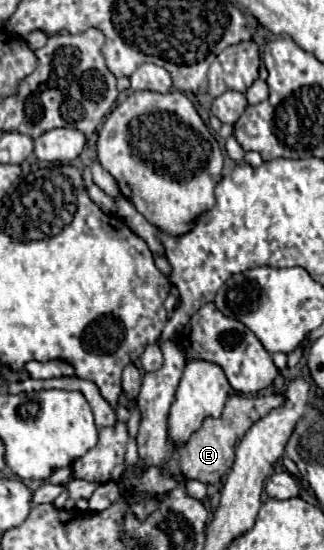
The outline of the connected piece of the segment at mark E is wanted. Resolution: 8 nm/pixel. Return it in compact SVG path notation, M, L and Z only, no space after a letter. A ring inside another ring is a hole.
M239 394L229 396L221 418L217 418L217 420L207 418L203 422L201 430L197 430L197 434L193 434L193 438L189 438L189 442L179 450L179 468L181 468L183 476L189 478L189 480L199 480L203 484L219 484L223 480L223 476L233 466L237 442L245 436L245 432L259 418L263 418L267 412L277 408L281 402L283 402L283 396L275 396L275 394L253 396L253 398L245 398L245 396L239 396Z

